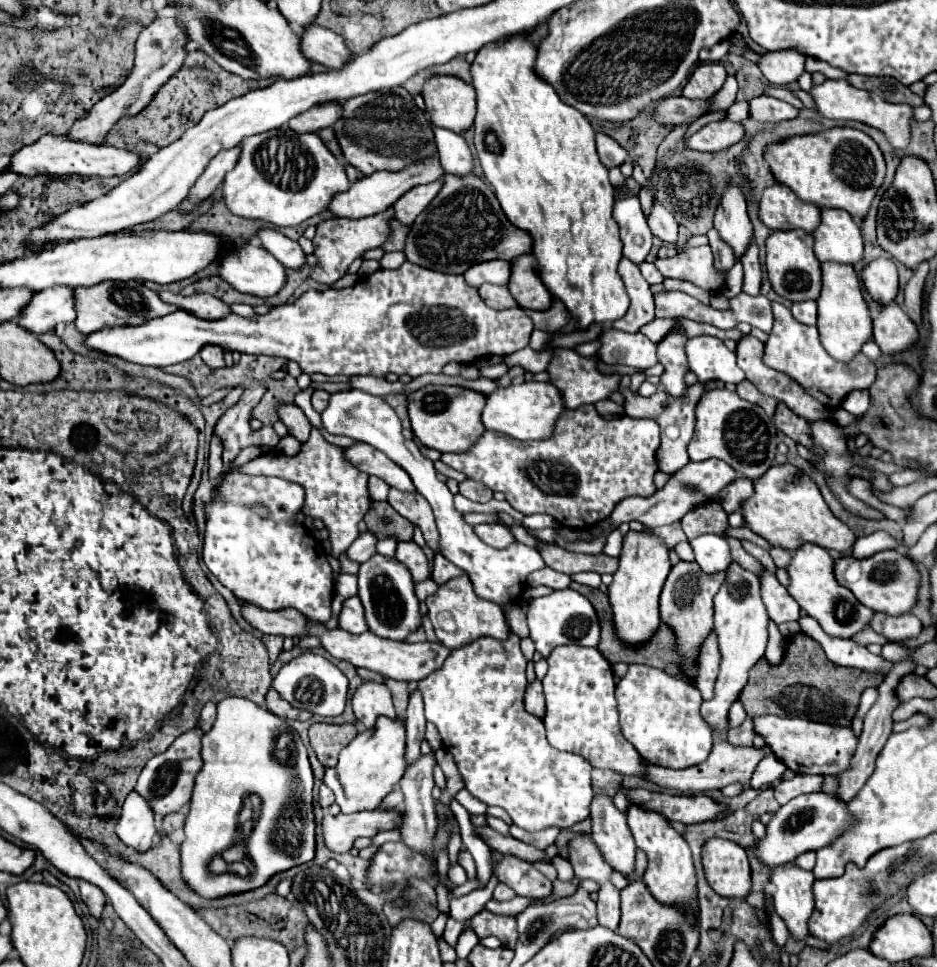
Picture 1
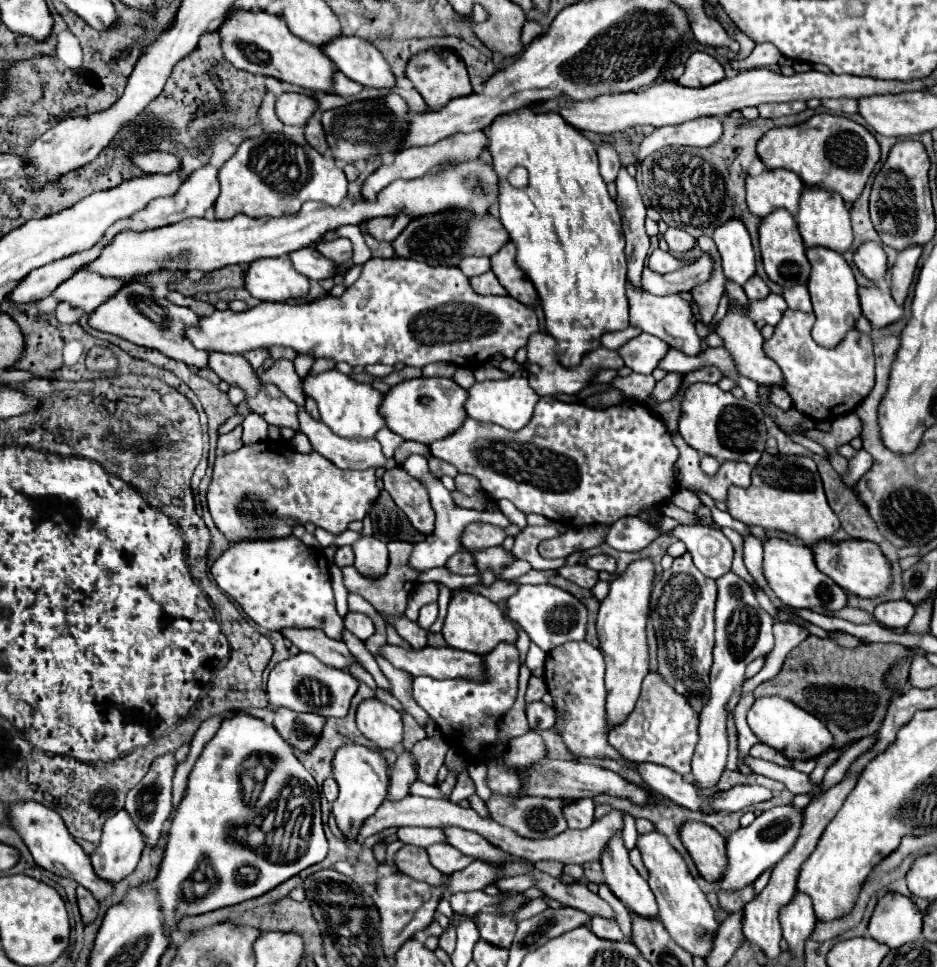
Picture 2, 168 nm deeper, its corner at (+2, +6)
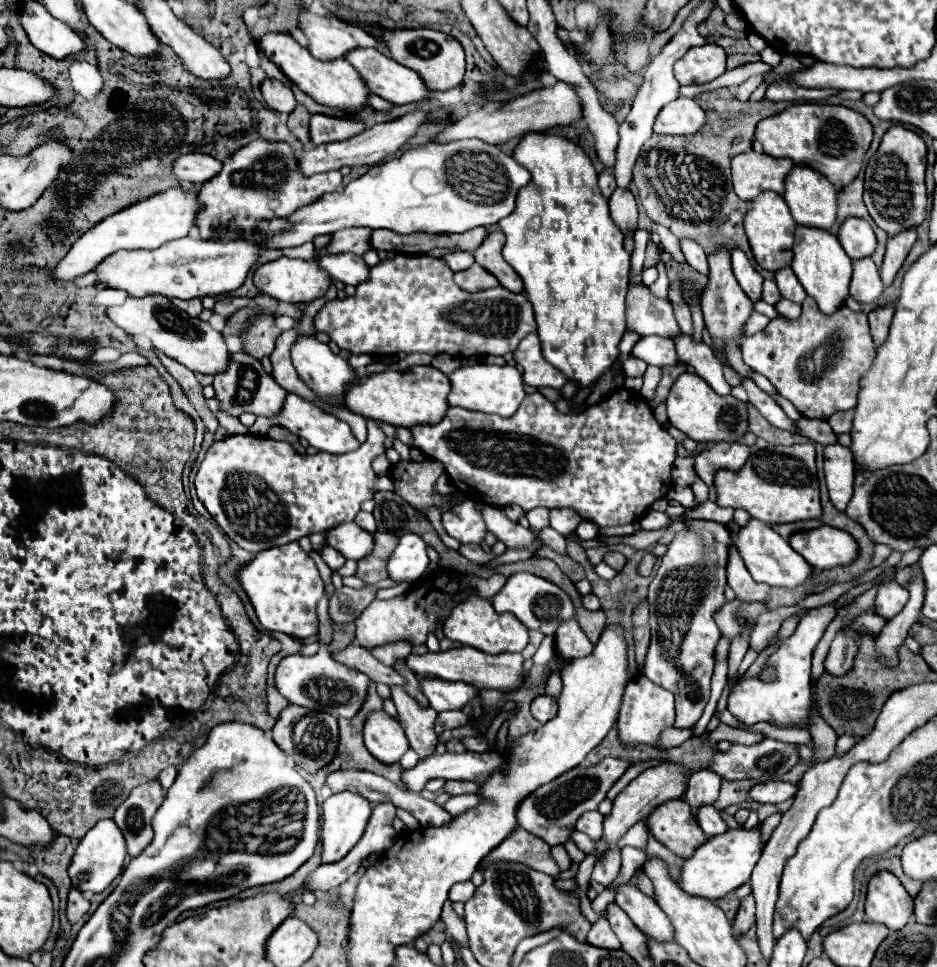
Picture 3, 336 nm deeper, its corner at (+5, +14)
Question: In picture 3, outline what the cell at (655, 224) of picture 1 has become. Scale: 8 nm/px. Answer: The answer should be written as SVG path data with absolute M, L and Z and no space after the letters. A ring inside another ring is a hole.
M681 240L681 248L683 254L687 258L687 264L691 268L695 268L697 272L701 272L703 276L709 276L709 266L707 266L707 256L703 252L703 248L699 244L693 244L691 240Z

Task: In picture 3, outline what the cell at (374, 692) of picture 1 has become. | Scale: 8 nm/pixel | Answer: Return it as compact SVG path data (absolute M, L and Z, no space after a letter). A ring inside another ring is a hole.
M373 712L365 722L365 746L381 764L395 764L409 750L409 740L395 718L385 712Z

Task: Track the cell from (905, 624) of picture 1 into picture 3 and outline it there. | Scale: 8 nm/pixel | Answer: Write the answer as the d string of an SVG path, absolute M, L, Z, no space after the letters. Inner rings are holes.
M889 580L879 586L875 598L875 612L881 612L887 620L903 610L909 600L909 592L897 584L897 580Z

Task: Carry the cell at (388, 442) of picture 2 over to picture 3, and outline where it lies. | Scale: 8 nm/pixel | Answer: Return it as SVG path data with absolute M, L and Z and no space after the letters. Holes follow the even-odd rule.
M367 420L367 428L369 428L367 442L361 444L357 450L345 454L319 452L315 456L309 454L301 456L293 450L289 442L277 442L267 436L253 434L229 436L225 440L213 442L195 476L197 496L205 504L209 514L215 518L215 522L223 528L223 532L241 548L253 554L295 542L315 532L327 532L335 524L351 522L355 514L361 510L361 504L373 498L377 490L389 492L395 490L393 480L389 480L387 476L377 476L371 468L373 458L385 452L383 448L385 434L381 432L375 420Z

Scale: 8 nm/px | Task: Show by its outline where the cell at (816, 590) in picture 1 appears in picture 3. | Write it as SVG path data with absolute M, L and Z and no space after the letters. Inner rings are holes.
M751 518L733 538L735 548L739 550L749 574L753 576L755 582L763 582L769 586L785 586L785 588L795 588L803 584L807 578L811 578L811 566L797 554L793 548L787 544L785 538L781 538L769 524L759 522Z

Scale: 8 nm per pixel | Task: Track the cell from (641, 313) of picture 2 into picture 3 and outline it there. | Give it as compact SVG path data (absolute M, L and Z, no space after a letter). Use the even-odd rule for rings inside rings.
M683 334L679 338L675 338L677 344L677 354L681 362L687 362L695 368L695 372L719 394L719 396L727 396L731 394L731 386L725 382L723 378L723 368L717 362L717 358L713 356L711 348L707 344L697 344L691 340L691 336Z

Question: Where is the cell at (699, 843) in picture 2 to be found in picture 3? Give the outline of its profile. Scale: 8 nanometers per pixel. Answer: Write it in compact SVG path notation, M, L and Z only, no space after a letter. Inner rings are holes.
M667 800L659 804L645 820L647 830L665 844L673 854L685 858L693 854L697 844L705 844L707 836L695 822L689 804L685 800Z

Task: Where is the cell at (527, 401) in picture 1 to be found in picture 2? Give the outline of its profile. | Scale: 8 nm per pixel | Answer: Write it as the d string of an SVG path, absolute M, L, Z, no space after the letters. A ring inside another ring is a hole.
M510 376L508 380L486 380L486 382L476 382L468 390L466 412L470 418L478 422L492 422L508 430L520 430L530 422L538 400L540 396L528 386L528 380L524 376Z

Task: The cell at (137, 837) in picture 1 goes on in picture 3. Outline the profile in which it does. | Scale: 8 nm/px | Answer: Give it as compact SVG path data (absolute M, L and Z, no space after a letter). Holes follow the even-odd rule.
M101 820L97 822L87 834L85 838L79 842L73 858L71 858L71 866L69 866L69 878L71 878L71 886L81 890L81 892L103 892L123 870L123 862L125 862L125 838L121 836L121 830L117 828L117 824L113 824L113 820Z

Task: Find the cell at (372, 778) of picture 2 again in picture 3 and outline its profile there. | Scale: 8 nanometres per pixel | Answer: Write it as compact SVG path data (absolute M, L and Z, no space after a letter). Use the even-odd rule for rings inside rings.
M339 792L323 802L321 814L323 814L321 816L321 836L319 836L321 846L323 846L321 862L323 864L339 862L353 850L353 846L361 838L361 832L365 832L365 824L369 822L369 816L371 816L369 800L365 800L363 796L353 794L353 792Z

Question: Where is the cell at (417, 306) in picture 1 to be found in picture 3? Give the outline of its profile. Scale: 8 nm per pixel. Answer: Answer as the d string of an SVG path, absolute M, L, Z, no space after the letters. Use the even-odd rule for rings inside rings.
M405 254L395 256L395 260L383 260L381 264L373 266L369 282L359 284L355 296L327 302L315 316L315 328L319 332L329 334L341 350L349 350L351 354L425 352L435 356L445 352L457 358L485 354L503 356L507 352L513 352L529 332L537 330L533 308L525 294L513 294L503 286L471 294L457 288L457 284L453 282L453 272L447 268L447 264L443 264L443 260L431 256Z

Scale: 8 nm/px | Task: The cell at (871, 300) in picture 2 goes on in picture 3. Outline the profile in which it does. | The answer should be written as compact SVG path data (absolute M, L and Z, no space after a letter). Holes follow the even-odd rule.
M861 258L853 262L853 278L849 284L849 294L859 304L873 304L883 292L883 284L877 266L871 258Z

